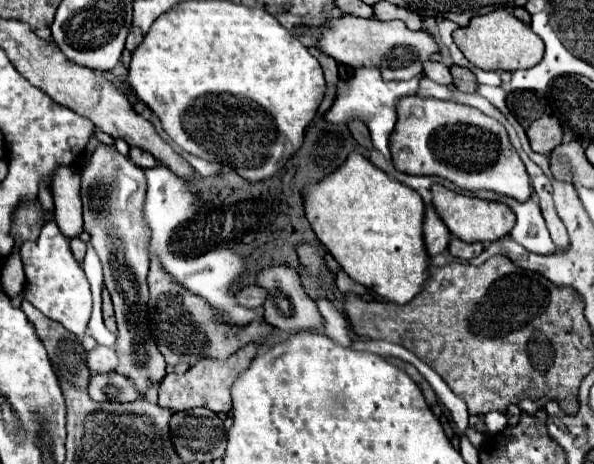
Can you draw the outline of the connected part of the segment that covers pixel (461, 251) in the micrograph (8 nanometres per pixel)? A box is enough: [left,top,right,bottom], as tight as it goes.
[449,237,483,261]

